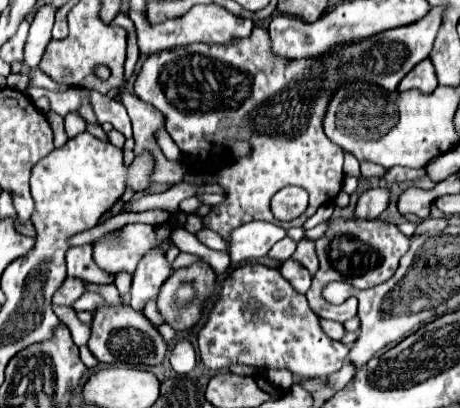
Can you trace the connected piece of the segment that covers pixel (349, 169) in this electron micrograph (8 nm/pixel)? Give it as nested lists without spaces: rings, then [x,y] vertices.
[[[344,153],[344,165],[343,171],[345,176],[360,177],[360,163],[359,161],[349,153]]]

